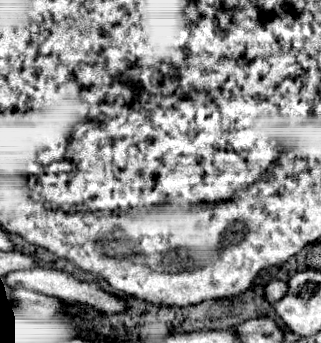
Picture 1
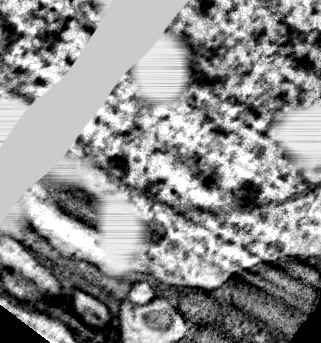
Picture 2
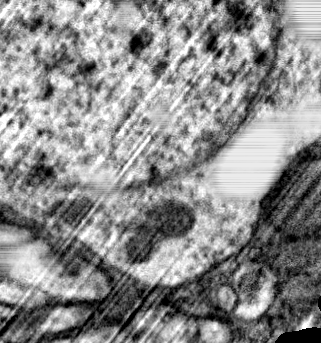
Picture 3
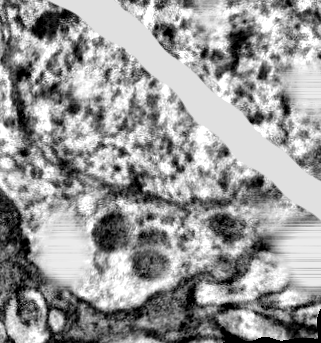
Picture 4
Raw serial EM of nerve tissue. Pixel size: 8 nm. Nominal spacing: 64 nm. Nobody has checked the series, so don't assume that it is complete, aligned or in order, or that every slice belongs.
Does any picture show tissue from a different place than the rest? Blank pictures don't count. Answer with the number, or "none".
none

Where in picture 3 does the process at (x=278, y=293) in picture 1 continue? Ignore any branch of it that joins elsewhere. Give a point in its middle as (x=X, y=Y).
(x=227, y=297)

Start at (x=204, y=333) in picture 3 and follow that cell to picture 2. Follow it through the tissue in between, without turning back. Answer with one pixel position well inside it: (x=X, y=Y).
(x=94, y=314)

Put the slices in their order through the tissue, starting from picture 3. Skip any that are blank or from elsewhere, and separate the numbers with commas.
3, 4, 1, 2

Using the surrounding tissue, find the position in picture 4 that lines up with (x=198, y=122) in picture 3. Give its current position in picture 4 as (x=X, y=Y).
(x=85, y=138)

